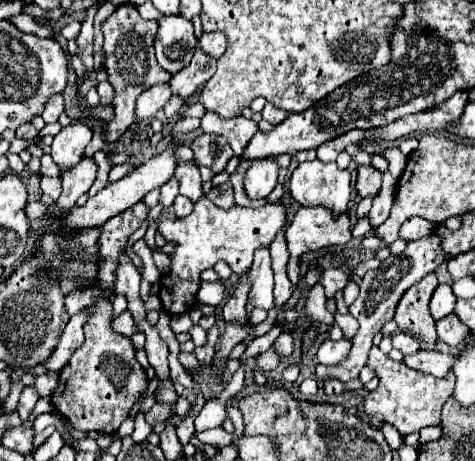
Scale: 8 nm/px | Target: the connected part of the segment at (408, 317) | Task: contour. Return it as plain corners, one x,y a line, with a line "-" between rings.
435,273
425,275
425,279
421,279
413,287
409,287
409,291
405,291
393,317
403,333
413,335
427,347
435,347
437,343
435,319
433,315
429,315
429,299
437,285
439,281

